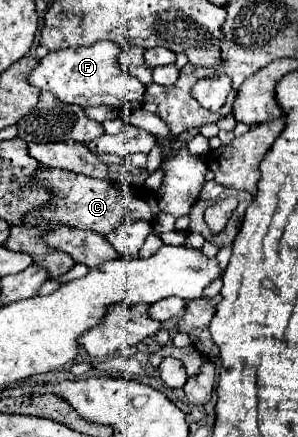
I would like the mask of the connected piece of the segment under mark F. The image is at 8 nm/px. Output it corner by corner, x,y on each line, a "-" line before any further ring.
97,41
89,47
67,47
47,53
39,67
29,75
29,83
41,91
53,93
63,103
73,105
109,105
115,109
141,109
145,97
145,85
131,77
119,63
123,47
113,41

